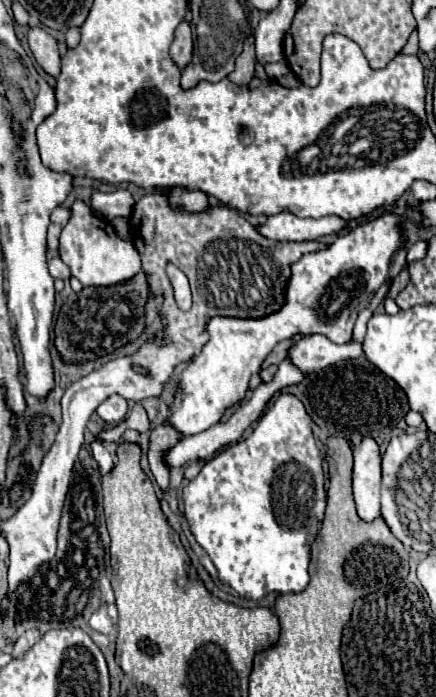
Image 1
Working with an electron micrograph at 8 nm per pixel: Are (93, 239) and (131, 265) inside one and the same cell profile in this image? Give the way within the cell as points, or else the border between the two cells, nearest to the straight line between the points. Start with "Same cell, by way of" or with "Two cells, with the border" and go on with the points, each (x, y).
Same cell, by way of (108, 250)

